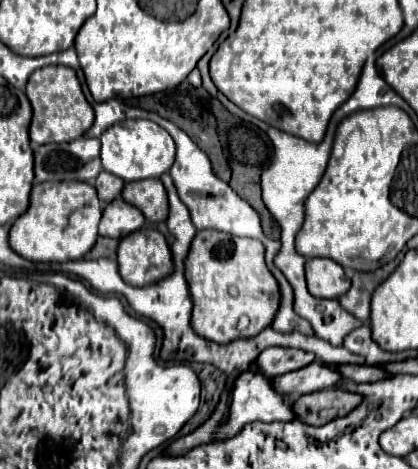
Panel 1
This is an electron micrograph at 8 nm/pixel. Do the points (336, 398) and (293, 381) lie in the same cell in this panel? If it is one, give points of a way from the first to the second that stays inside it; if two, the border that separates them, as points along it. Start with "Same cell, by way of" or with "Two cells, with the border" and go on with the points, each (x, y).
Two cells, with the border (293, 400), (304, 397), (306, 394), (313, 394), (314, 392), (320, 392), (320, 390), (332, 389), (340, 385)

